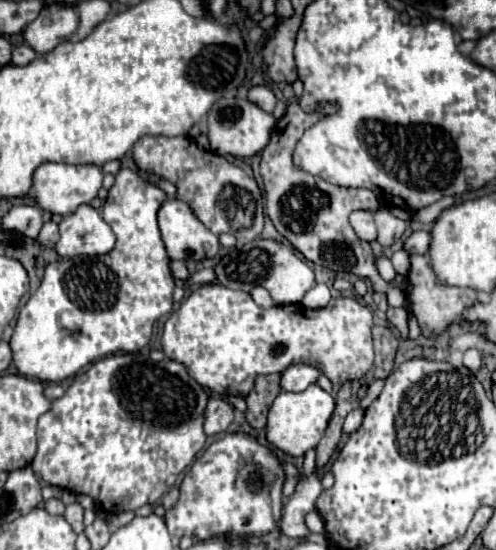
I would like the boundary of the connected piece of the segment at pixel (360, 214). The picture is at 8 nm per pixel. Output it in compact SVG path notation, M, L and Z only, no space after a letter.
M355 210L351 216L349 216L349 222L351 222L351 228L355 230L355 234L361 238L361 240L375 240L377 238L377 228L375 228L375 222L373 222L373 212L367 212L367 210Z

